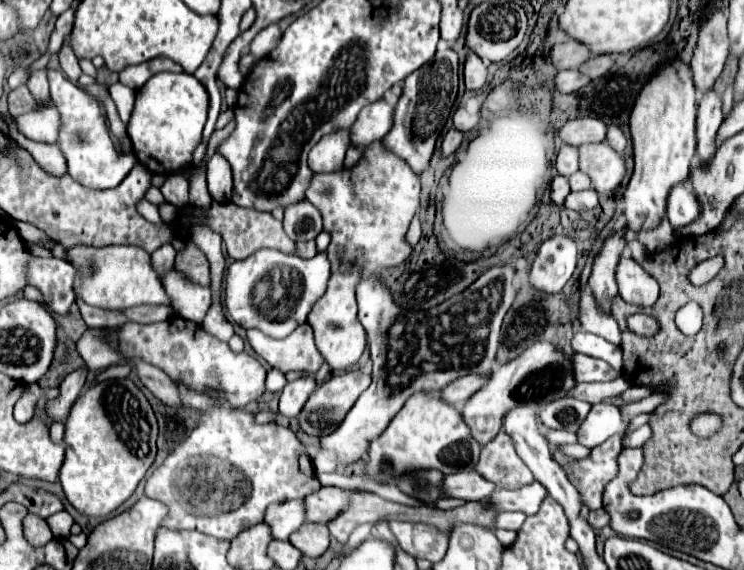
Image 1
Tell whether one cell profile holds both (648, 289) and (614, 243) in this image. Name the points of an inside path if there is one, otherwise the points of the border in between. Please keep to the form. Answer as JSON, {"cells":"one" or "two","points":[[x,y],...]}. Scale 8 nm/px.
{"cells":"two","points":[[619,295],[617,283],[615,280],[615,268],[617,267],[618,261],[621,259],[621,256],[625,253]]}

